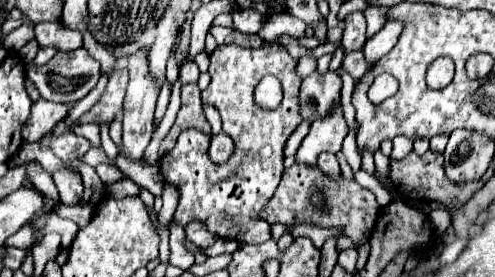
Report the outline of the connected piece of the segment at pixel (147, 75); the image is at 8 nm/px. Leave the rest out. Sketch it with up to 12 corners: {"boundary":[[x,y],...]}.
{"boundary":[[149,47],[129,55],[121,153],[141,161],[161,85]]}

